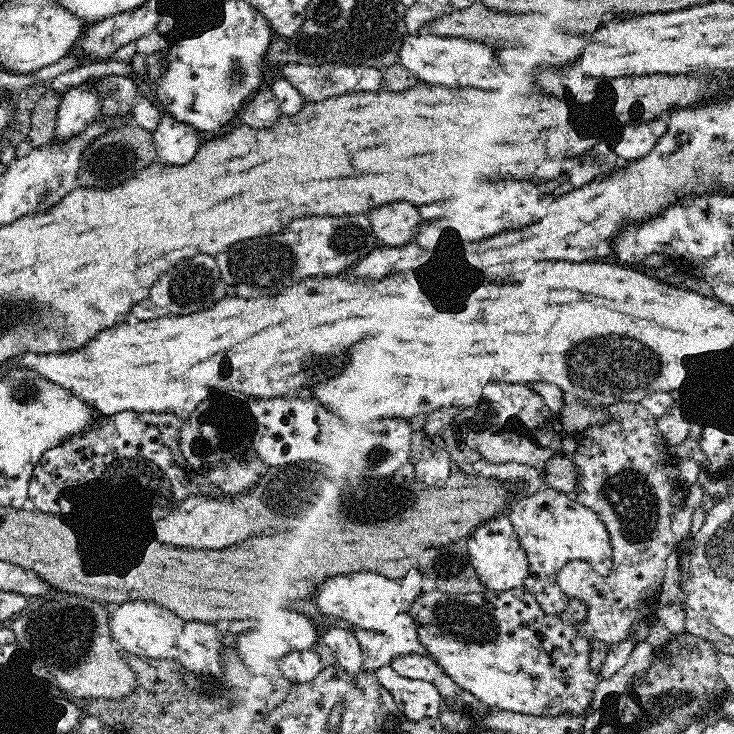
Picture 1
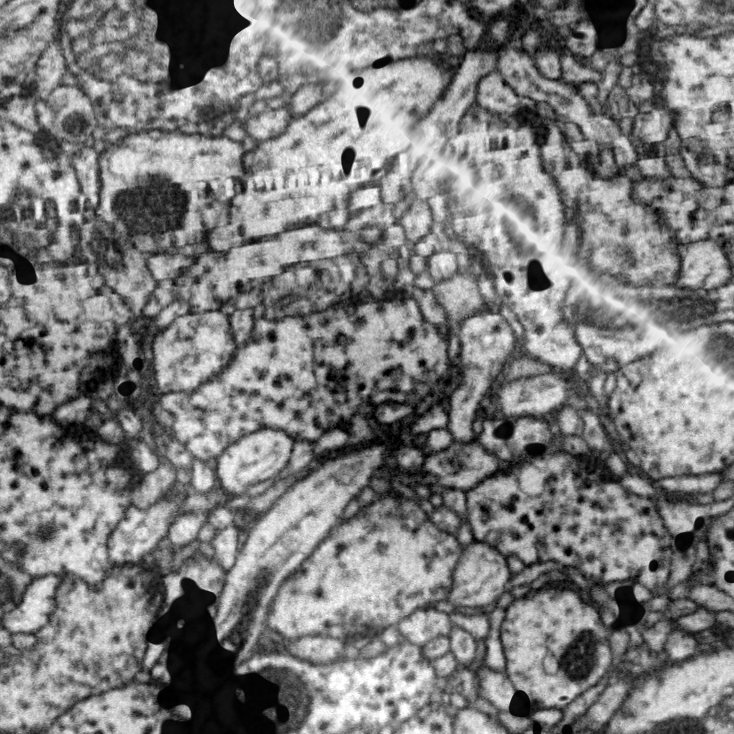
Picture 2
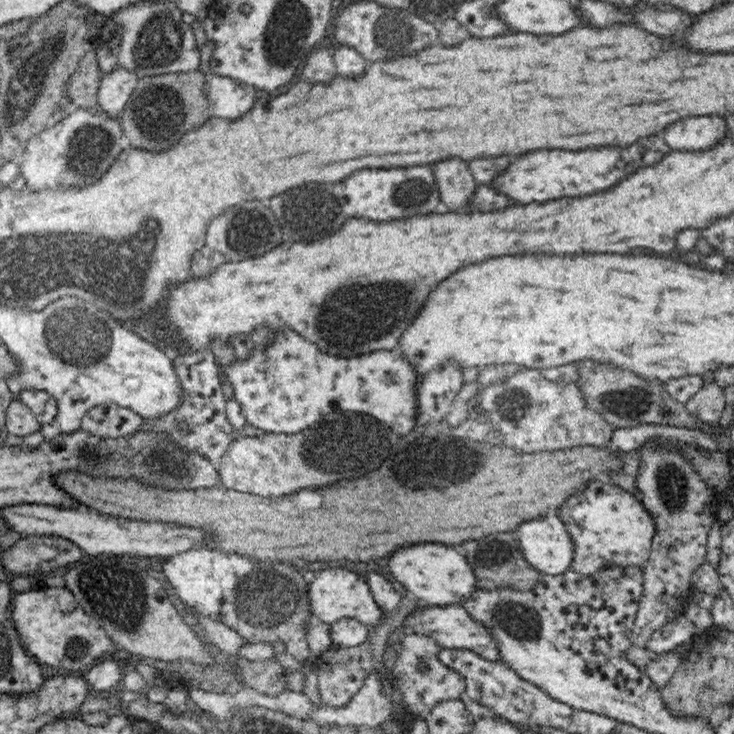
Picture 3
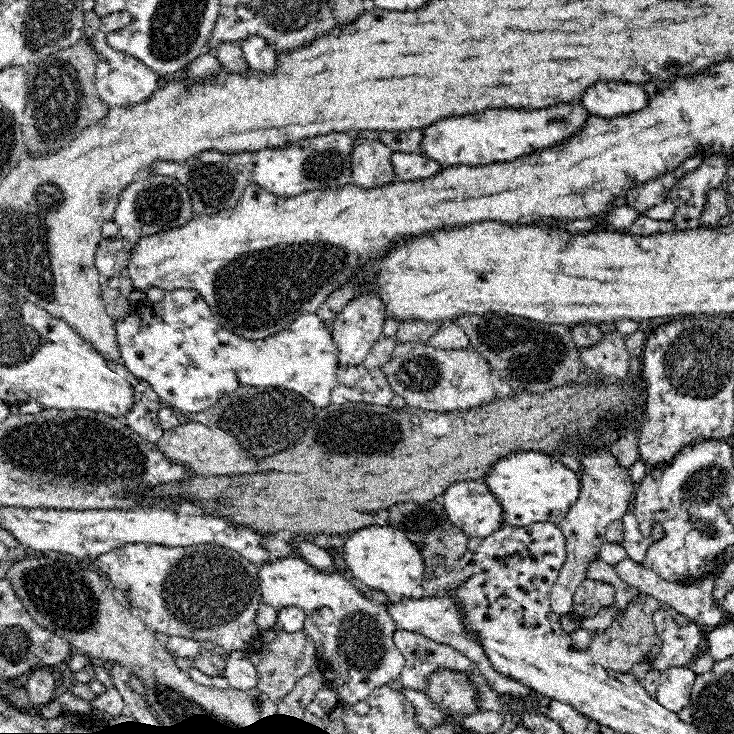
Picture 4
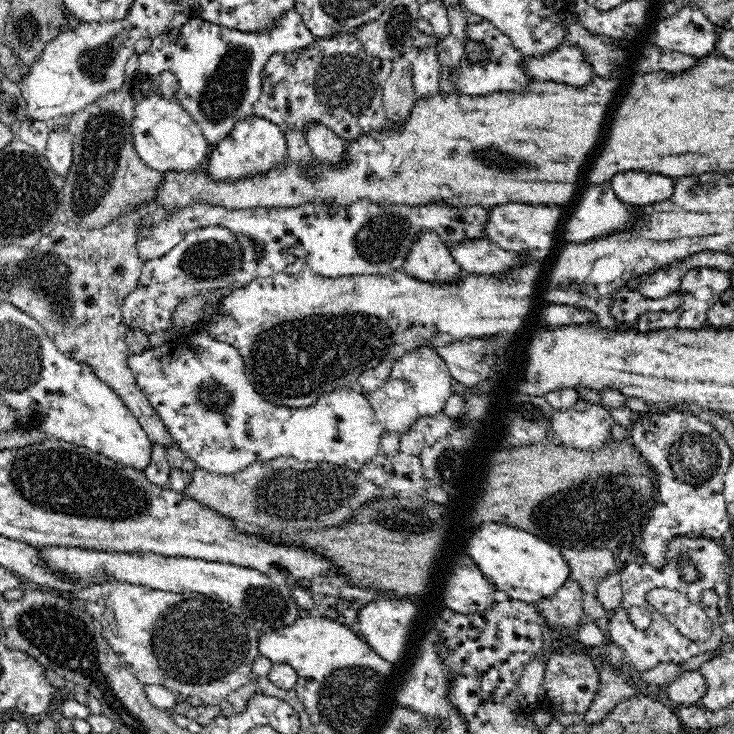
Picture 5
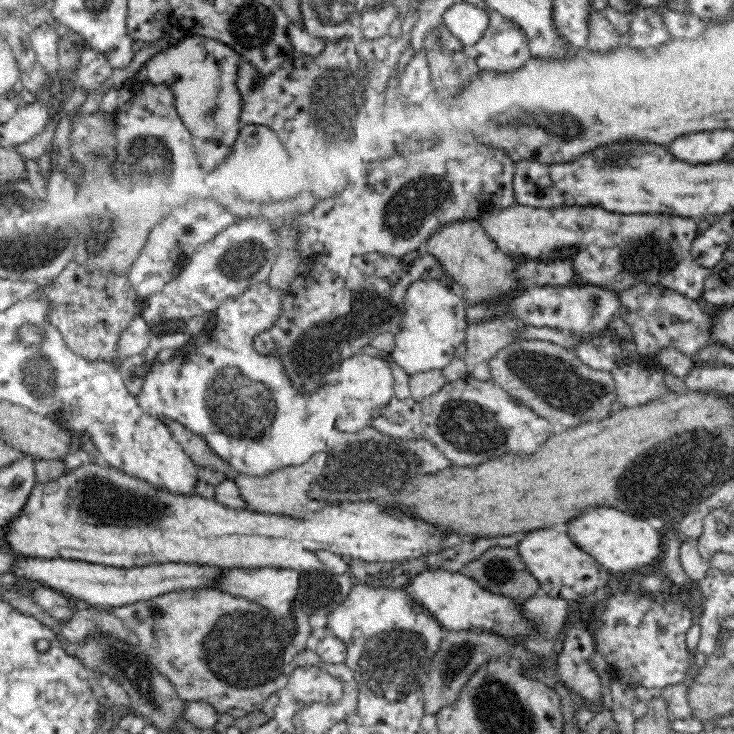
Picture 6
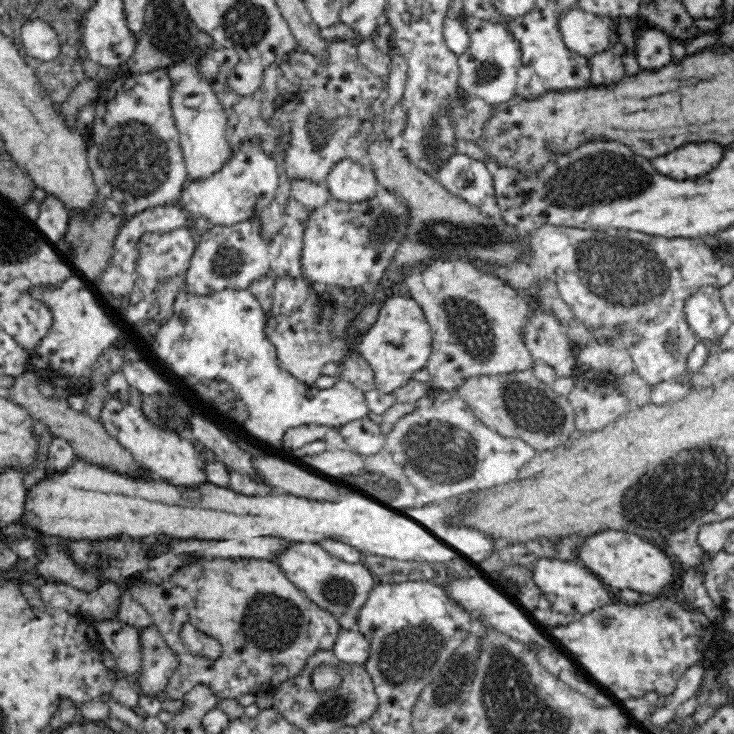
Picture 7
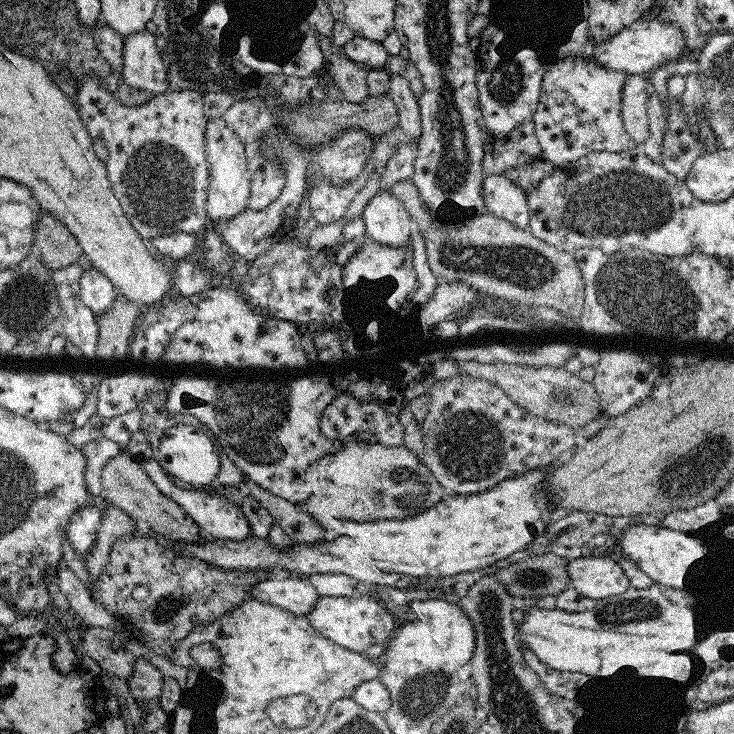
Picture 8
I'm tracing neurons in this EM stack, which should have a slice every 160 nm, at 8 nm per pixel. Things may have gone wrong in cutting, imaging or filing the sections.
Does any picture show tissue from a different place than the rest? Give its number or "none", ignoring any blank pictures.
2

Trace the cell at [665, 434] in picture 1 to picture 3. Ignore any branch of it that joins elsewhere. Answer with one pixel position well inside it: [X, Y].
[707, 406]

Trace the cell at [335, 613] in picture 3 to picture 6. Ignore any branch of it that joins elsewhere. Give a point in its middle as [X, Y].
[391, 641]

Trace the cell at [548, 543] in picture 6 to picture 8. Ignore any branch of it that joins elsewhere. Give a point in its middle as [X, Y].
[595, 578]

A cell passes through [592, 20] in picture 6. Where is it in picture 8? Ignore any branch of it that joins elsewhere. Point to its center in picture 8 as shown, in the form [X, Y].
[635, 112]

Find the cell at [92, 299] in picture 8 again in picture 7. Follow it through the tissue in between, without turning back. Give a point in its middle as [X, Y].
[53, 218]

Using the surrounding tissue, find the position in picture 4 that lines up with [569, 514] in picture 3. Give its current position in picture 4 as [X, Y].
[482, 480]

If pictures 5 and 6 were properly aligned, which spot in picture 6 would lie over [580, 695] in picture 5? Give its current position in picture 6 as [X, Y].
[659, 661]

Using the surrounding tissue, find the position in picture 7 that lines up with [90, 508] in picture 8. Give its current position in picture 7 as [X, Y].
[64, 468]

